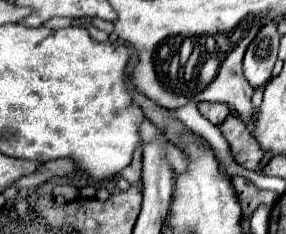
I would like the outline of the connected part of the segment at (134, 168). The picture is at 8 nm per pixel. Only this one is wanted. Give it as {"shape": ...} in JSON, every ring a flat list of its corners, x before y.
{"shape":[[136,149,132,163,130,163,128,167,124,167,118,175,120,175,122,179,126,179,128,183,138,185,138,183,140,183,140,171,142,171,142,155,140,155,140,149]]}

